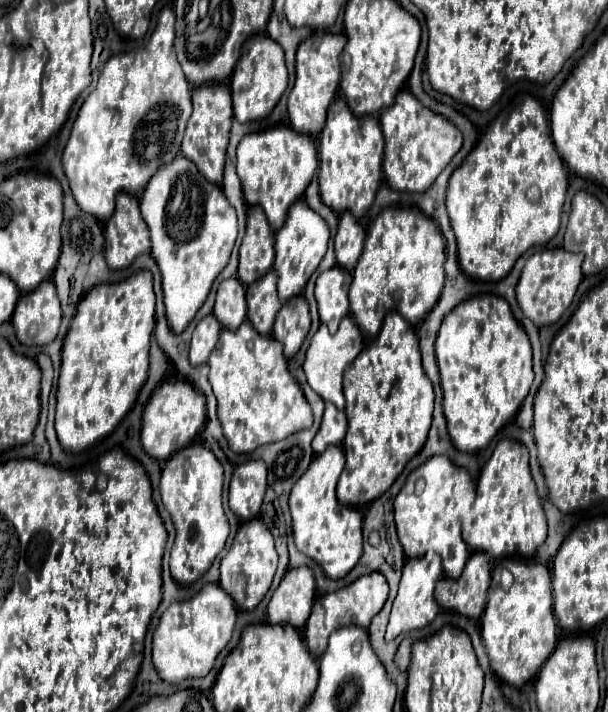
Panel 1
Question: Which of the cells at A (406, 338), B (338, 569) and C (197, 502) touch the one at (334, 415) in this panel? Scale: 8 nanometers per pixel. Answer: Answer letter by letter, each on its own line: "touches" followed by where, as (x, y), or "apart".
A: touches (347, 427)
B: touches (327, 447)
C: apart

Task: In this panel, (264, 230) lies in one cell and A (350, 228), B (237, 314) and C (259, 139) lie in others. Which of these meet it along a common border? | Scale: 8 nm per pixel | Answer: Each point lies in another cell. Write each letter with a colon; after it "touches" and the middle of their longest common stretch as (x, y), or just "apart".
A: apart
B: touches (240, 280)
C: touches (264, 215)

